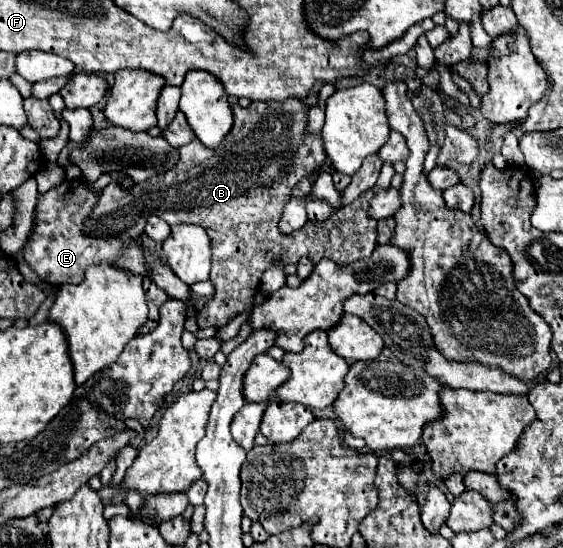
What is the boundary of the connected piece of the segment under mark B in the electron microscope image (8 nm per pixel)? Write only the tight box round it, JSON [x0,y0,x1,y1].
[84,99,378,327]

